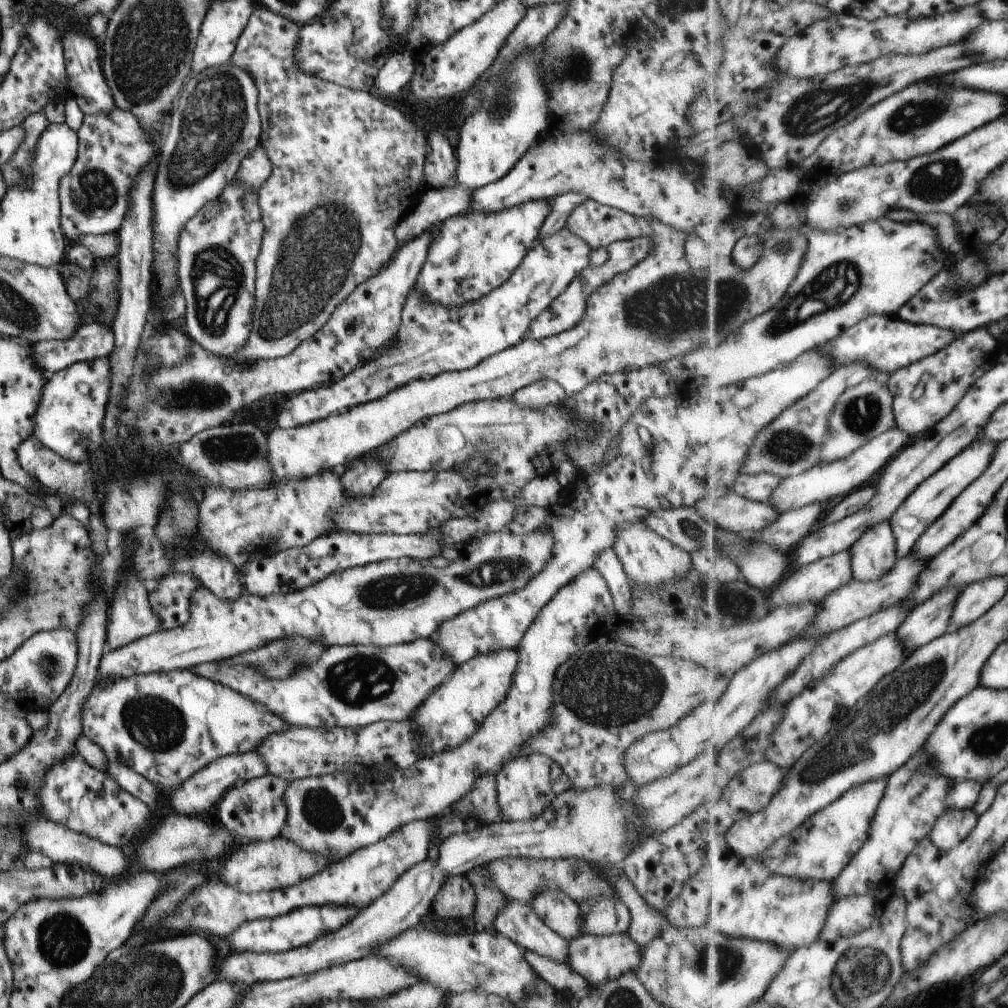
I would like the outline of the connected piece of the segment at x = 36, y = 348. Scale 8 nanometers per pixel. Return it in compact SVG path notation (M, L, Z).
M95 321L78 326L68 339L47 339L32 344L32 357L44 380L77 361L107 357L114 347L109 325Z

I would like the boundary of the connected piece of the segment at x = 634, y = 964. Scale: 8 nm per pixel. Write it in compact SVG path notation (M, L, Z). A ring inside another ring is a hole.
M583 932L568 942L567 966L583 977L590 986L612 981L624 972L635 972L640 966L643 948L631 940L627 933L590 935Z

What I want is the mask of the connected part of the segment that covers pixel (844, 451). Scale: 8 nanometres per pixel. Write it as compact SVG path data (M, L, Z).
M877 372L861 384L847 389L830 414L830 433L822 446L821 462L828 465L843 460L880 434L896 427L895 396L889 381L895 373Z

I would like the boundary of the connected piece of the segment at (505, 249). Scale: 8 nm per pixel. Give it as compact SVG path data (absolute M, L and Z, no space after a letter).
M532 200L500 211L465 210L446 219L432 238L414 286L424 301L450 306L479 300L503 284L532 247L553 200Z

